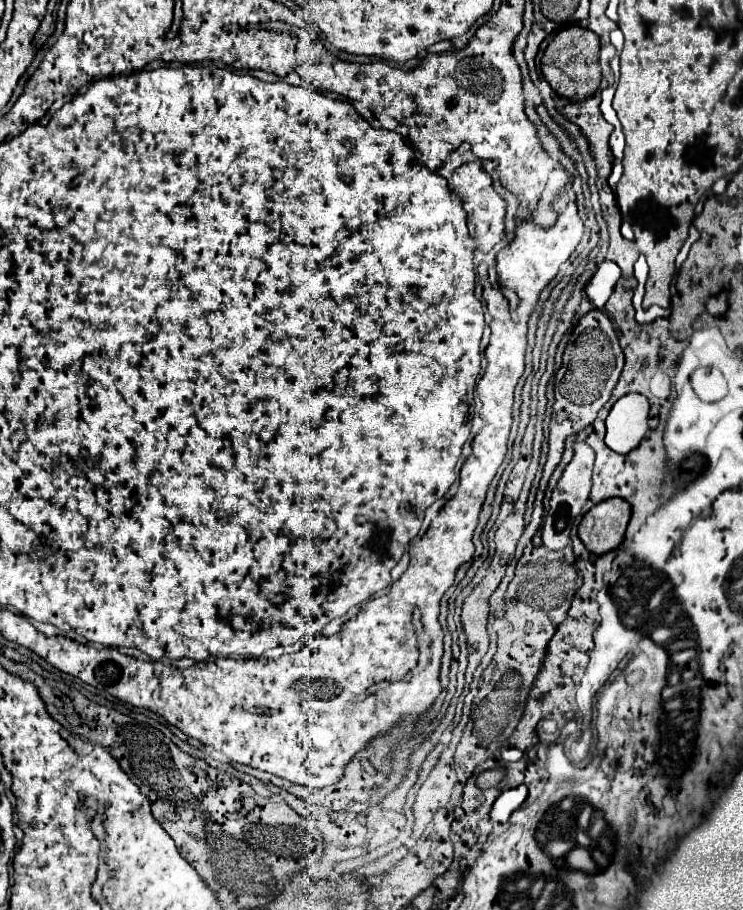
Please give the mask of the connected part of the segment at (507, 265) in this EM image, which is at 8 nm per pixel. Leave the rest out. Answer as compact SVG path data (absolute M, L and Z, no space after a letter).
M568 192L568 204L558 214L556 226L552 230L542 230L536 224L520 226L518 232L516 232L514 242L508 244L504 250L500 250L498 260L496 260L498 280L500 280L502 286L512 288L520 296L520 306L516 310L520 324L527 324L530 314L534 310L534 304L540 298L540 292L558 274L560 264L564 264L568 260L568 256L574 252L574 248L580 242L582 234L584 234L584 222L578 216L576 192Z

